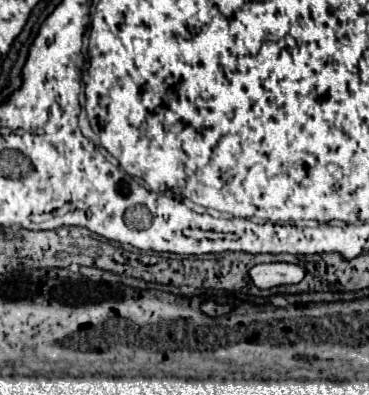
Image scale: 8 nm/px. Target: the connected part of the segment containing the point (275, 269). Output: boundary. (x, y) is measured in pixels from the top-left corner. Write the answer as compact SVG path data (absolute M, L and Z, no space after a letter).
M286 262L256 264L250 268L248 276L258 288L274 288L282 284L298 284L304 278L304 268Z

